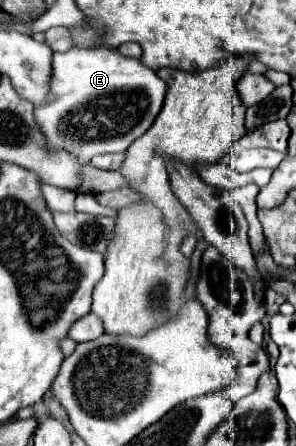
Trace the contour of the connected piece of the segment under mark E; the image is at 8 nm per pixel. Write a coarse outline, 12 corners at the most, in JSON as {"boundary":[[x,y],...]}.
{"boundary":[[109,48],[53,52],[49,148],[125,152],[167,88]]}

